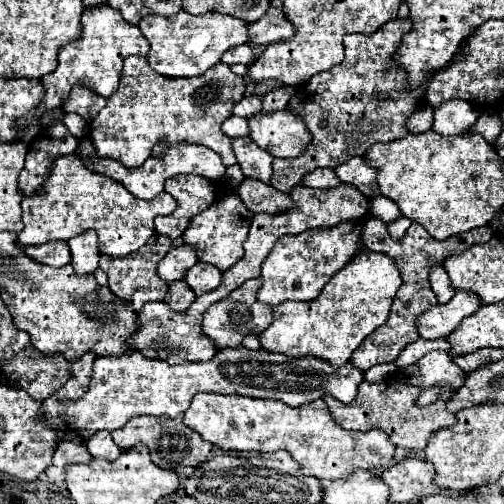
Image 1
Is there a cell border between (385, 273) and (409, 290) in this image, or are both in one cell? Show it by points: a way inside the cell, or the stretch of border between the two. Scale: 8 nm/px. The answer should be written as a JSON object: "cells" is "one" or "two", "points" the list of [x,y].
{"cells":"two","points":[[386,322],[390,316],[394,297],[398,289],[400,289],[400,285],[402,285],[402,276],[394,259],[388,257],[385,253],[362,249]]}

